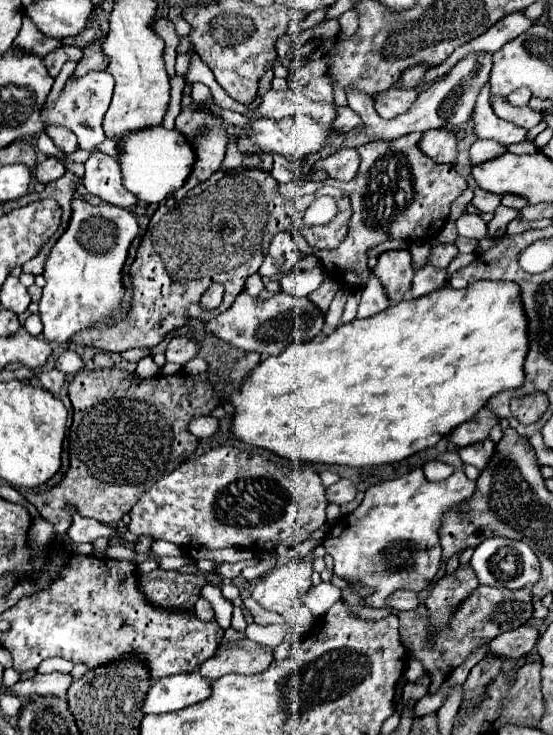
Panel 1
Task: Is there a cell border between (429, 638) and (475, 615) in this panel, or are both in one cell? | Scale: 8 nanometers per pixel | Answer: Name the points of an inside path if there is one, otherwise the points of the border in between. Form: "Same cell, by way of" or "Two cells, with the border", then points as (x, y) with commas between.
Same cell, by way of (441, 637)

